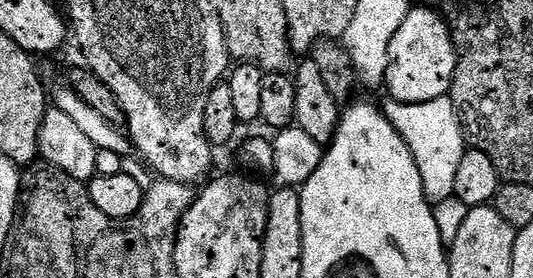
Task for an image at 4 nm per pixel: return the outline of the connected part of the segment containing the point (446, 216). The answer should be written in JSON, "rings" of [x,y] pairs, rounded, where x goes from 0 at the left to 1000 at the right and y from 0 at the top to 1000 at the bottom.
{"rings":[[[831,345],[790,374],[749,374],[745,360],[722,356],[717,399],[724,428],[747,468],[747,482],[769,525],[784,626],[792,626],[792,669],[799,712],[812,737],[824,849],[837,885],[846,885],[859,849],[861,817],[874,791],[878,745],[852,705],[852,651],[859,629],[859,594],[874,543],[871,460],[863,417],[841,345]]]}

